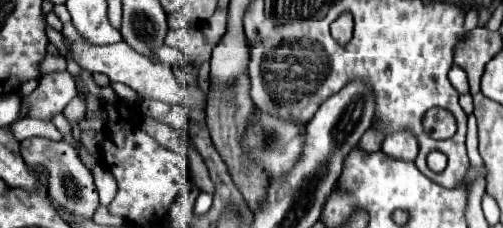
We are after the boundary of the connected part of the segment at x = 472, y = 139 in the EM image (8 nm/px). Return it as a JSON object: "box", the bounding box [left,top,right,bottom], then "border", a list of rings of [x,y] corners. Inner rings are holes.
{"box":[466,114,483,168],"border":[[[473,114],[468,115],[466,134],[467,155],[473,168],[481,168],[483,160],[478,149],[478,128],[477,121]]]}

